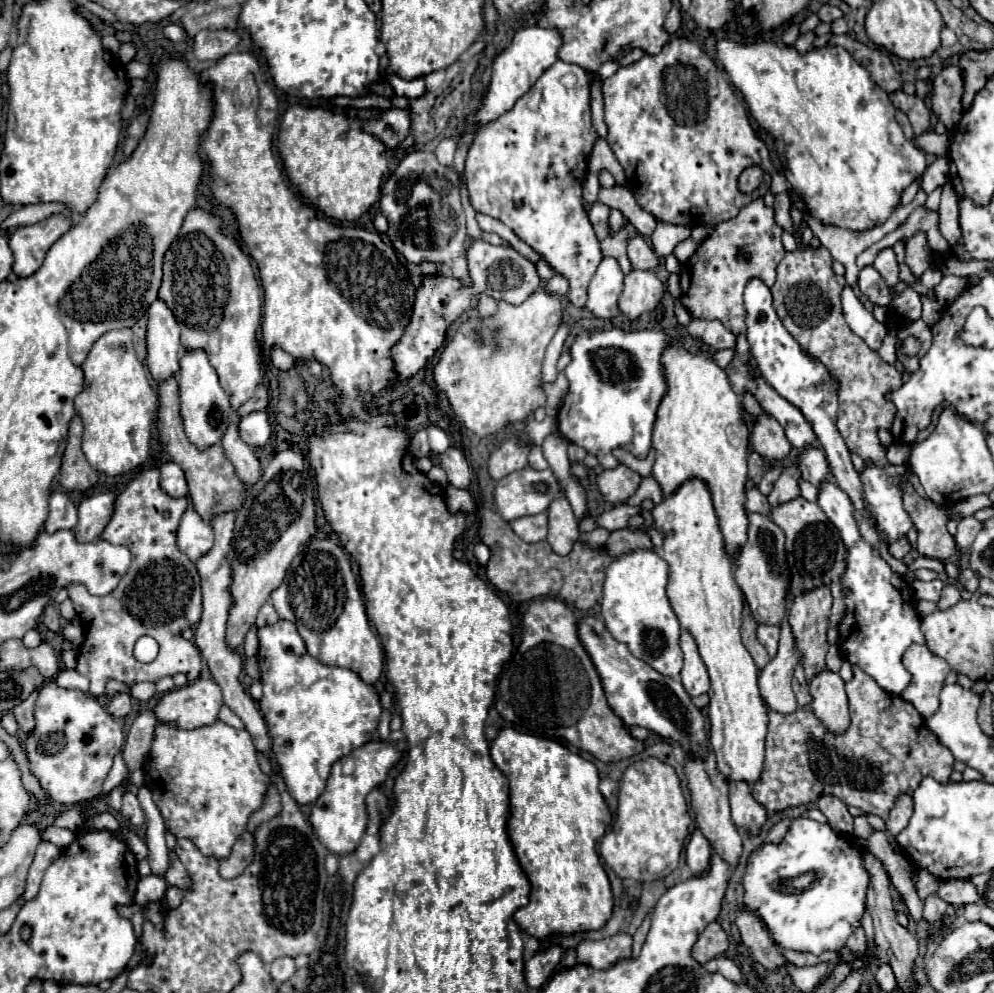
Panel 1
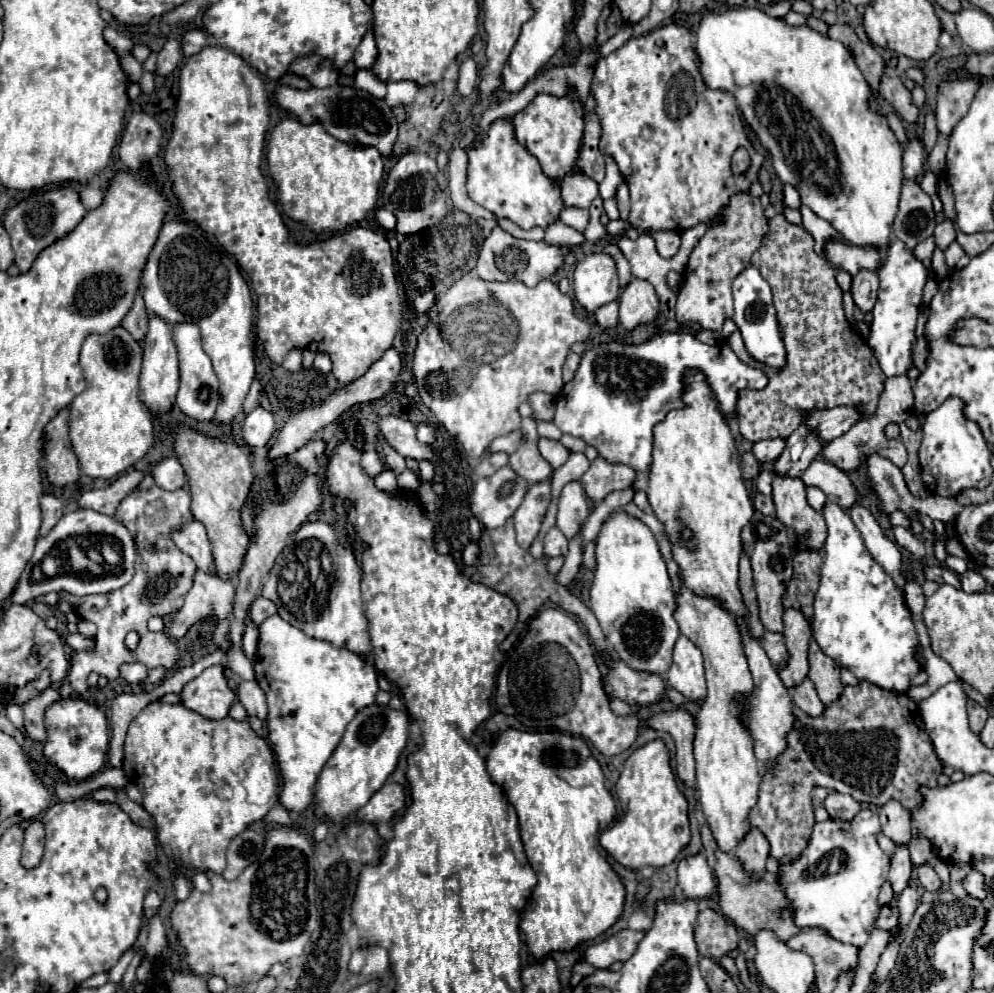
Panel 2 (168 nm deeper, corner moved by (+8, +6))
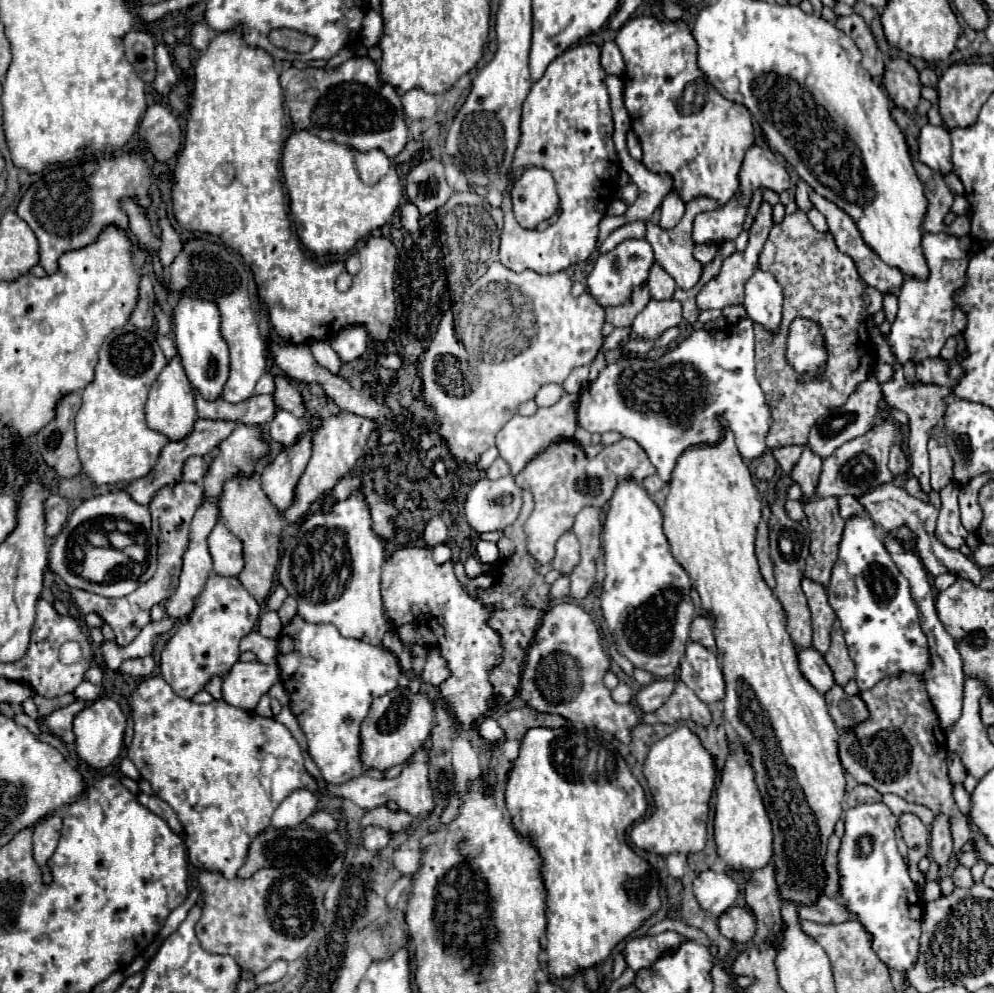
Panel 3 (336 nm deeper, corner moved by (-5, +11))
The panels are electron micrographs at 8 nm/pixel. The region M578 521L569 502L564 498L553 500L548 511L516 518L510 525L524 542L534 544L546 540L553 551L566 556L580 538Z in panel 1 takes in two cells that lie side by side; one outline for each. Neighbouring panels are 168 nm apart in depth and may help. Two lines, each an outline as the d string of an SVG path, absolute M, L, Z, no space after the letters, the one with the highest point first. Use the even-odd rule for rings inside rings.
M567 499L553 500L549 505L546 541L557 554L569 554L580 538L578 521Z
M548 511L516 518L510 523L511 529L521 540L529 544L546 540L548 534Z

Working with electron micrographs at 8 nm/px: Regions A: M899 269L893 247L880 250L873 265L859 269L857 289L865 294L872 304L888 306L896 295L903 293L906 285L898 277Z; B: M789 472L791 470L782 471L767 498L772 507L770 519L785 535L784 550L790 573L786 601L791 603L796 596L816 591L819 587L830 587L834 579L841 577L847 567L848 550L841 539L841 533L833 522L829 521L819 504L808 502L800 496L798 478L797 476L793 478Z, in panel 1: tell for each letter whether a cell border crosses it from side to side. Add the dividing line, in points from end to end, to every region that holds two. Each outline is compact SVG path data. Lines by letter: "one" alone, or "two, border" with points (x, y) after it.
A: two, border (872, 265), (890, 286), (900, 282)
B: two, border (799, 496), (785, 503), (772, 507)

